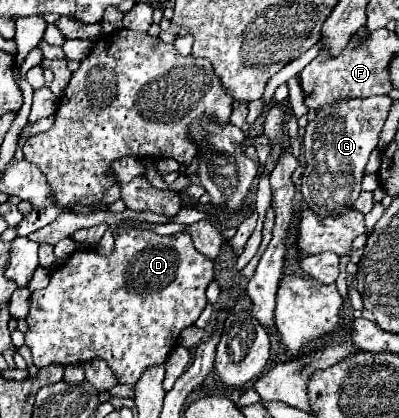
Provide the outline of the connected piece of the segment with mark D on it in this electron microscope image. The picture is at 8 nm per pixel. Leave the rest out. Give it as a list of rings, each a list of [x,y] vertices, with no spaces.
[[[128,228],[128,230],[122,230],[116,234],[116,246],[114,246],[114,252],[112,256],[100,256],[96,250],[84,250],[84,252],[74,252],[62,266],[56,266],[52,270],[52,276],[50,276],[50,284],[42,290],[36,290],[32,292],[30,296],[30,312],[26,316],[26,322],[28,322],[28,332],[26,332],[26,346],[32,350],[32,358],[34,358],[34,364],[38,368],[44,368],[48,364],[78,364],[78,362],[86,362],[86,360],[92,360],[92,358],[102,358],[108,362],[110,370],[114,370],[116,378],[118,378],[118,384],[130,384],[134,386],[140,378],[140,374],[148,368],[148,366],[156,366],[156,364],[162,364],[168,354],[176,348],[176,340],[180,336],[180,332],[188,326],[192,326],[198,316],[202,314],[204,306],[206,306],[206,286],[214,280],[214,262],[210,262],[210,258],[206,258],[204,254],[200,254],[194,244],[192,244],[192,238],[190,234],[186,232],[178,232],[174,236],[160,236],[156,234],[154,230],[140,230],[140,228]]]

